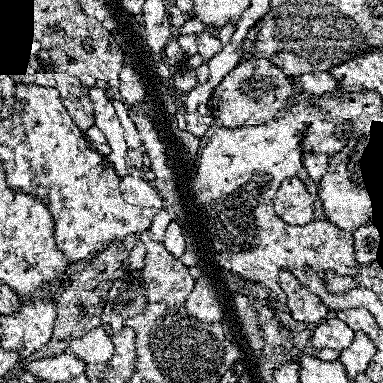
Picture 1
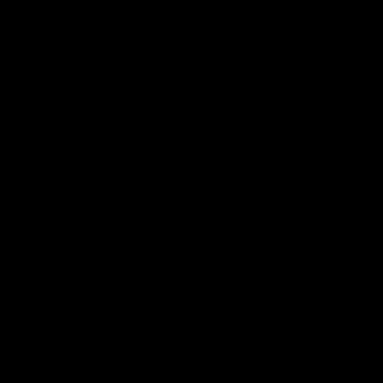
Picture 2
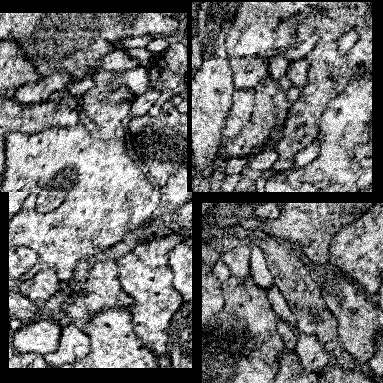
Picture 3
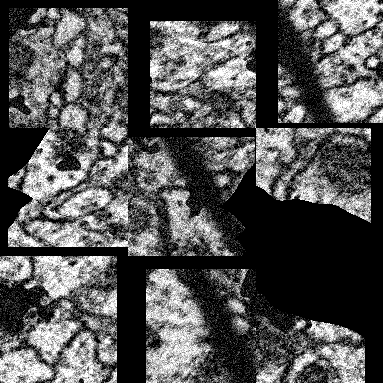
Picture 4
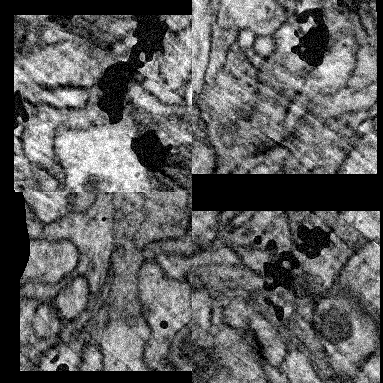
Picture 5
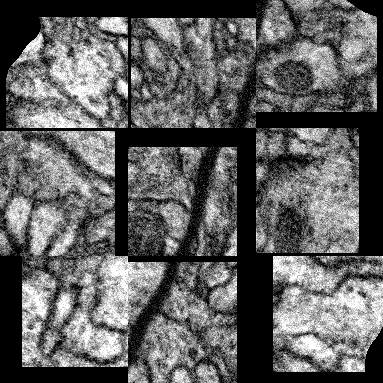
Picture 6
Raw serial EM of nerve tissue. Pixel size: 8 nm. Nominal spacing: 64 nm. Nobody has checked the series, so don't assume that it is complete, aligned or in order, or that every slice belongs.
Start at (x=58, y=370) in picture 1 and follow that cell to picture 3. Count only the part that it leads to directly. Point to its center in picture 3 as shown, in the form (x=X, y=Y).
(x=336, y=381)

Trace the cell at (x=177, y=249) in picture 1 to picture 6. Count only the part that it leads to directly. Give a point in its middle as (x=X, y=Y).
(x=263, y=172)

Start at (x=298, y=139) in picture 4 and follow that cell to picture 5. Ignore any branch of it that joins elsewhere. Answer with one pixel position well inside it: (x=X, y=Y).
(x=168, y=307)

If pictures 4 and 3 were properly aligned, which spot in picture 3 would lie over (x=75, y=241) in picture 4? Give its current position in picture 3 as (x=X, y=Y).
(x=39, y=230)

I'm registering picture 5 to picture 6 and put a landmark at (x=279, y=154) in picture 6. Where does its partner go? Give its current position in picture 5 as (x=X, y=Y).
(x=260, y=339)

